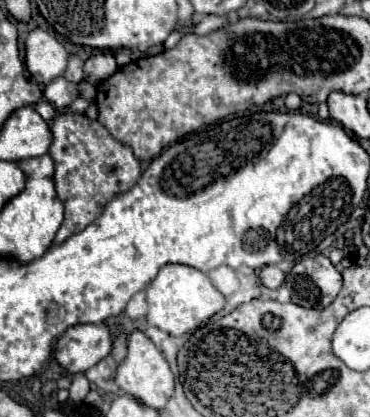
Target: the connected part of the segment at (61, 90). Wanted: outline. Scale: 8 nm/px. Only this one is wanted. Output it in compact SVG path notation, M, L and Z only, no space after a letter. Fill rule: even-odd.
M57 77L45 85L43 95L53 107L65 109L79 97L79 83L67 81L65 77Z

